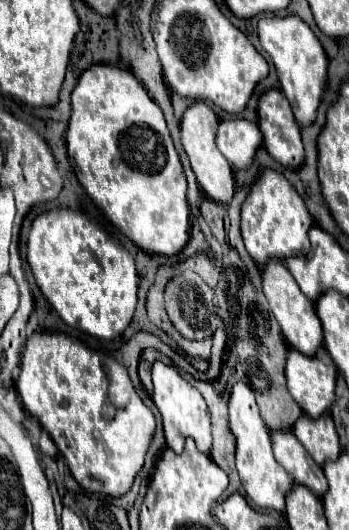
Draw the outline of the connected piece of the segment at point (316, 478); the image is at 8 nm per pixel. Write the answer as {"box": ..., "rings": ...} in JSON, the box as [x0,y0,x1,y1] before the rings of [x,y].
{"box":[271,431,327,497],"rings":[[[275,431],[271,433],[271,441],[277,463],[293,477],[293,481],[309,487],[317,497],[323,497],[327,491],[323,469],[305,455],[305,447],[297,443],[297,437],[291,431]]]}

